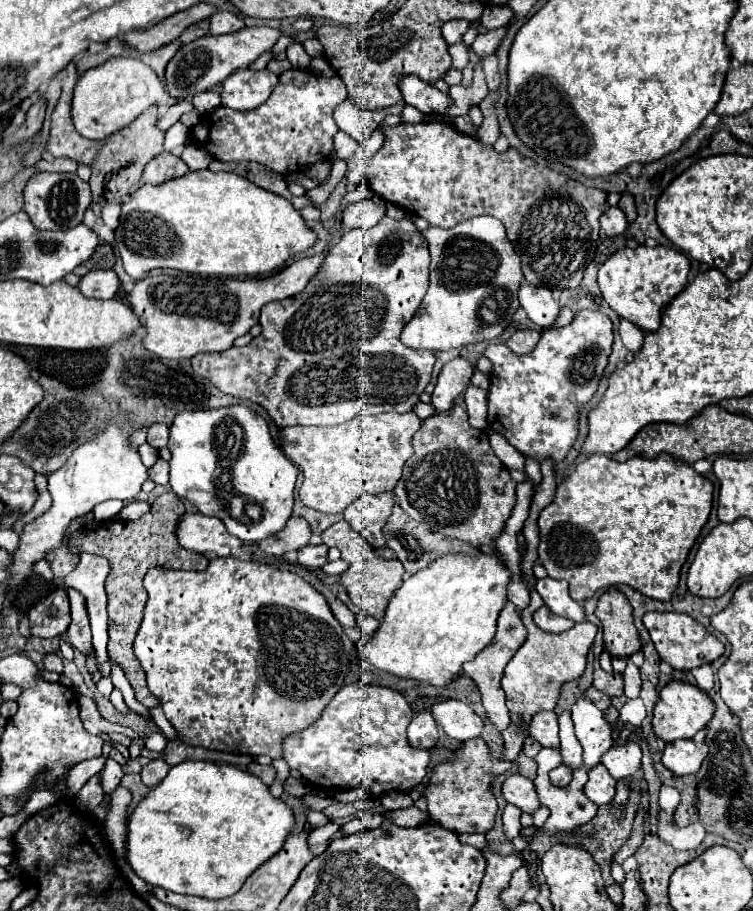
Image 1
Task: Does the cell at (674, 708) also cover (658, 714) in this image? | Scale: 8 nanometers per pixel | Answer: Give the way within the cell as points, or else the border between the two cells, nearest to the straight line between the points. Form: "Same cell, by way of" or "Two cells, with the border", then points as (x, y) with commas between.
Same cell, by way of (664, 710)

